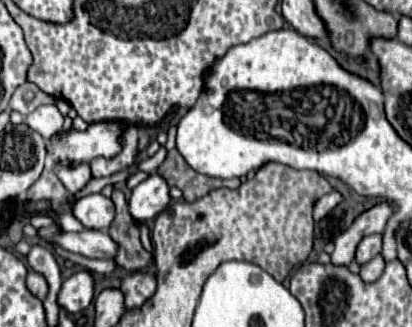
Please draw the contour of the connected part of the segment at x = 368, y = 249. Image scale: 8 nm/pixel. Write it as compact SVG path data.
M367 235L365 239L361 239L361 243L357 245L357 253L355 253L355 261L359 265L371 261L375 255L381 253L381 235Z

